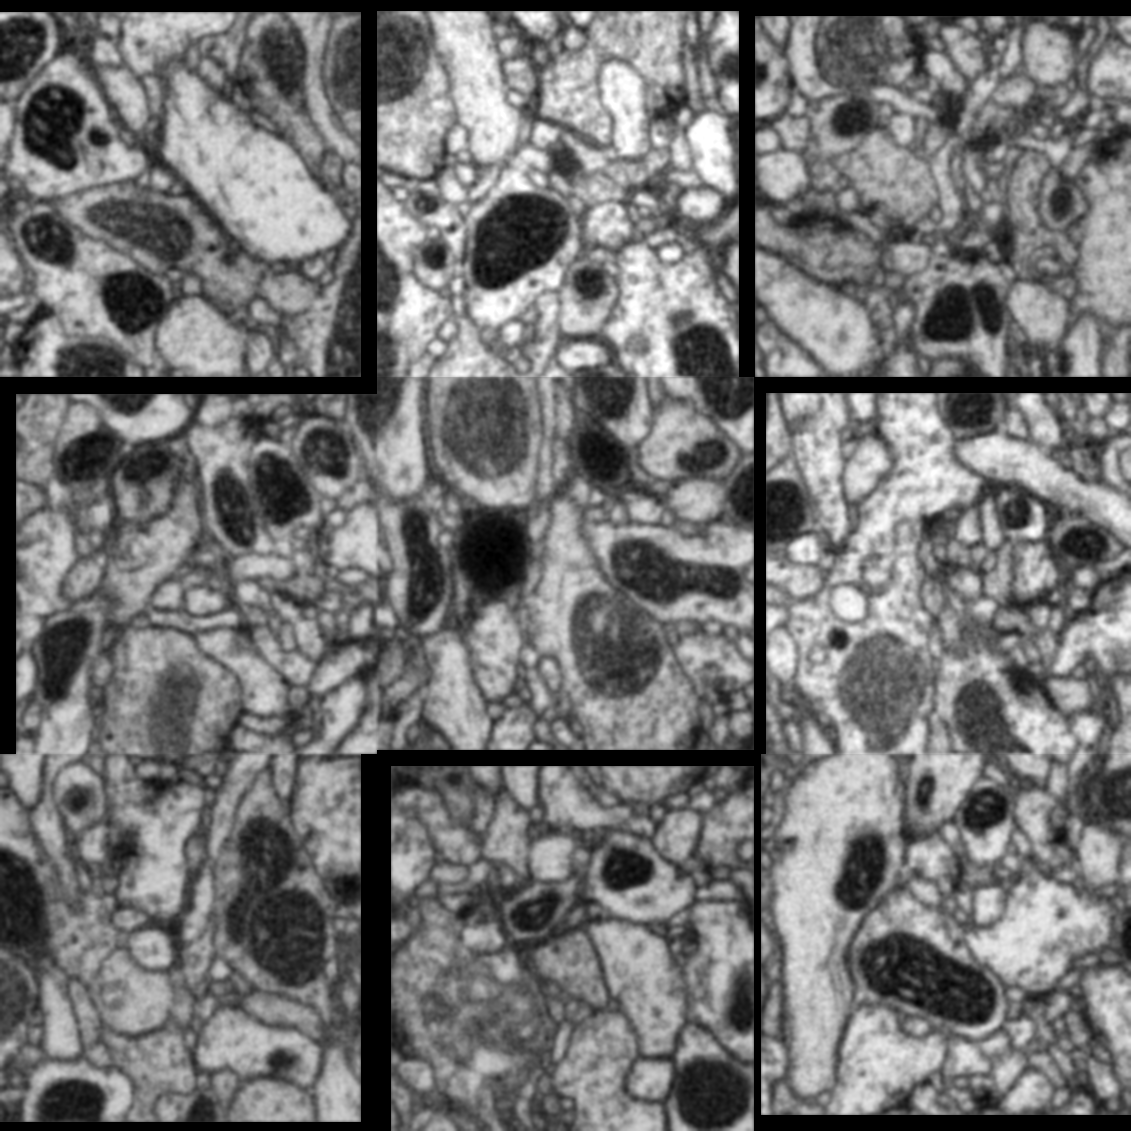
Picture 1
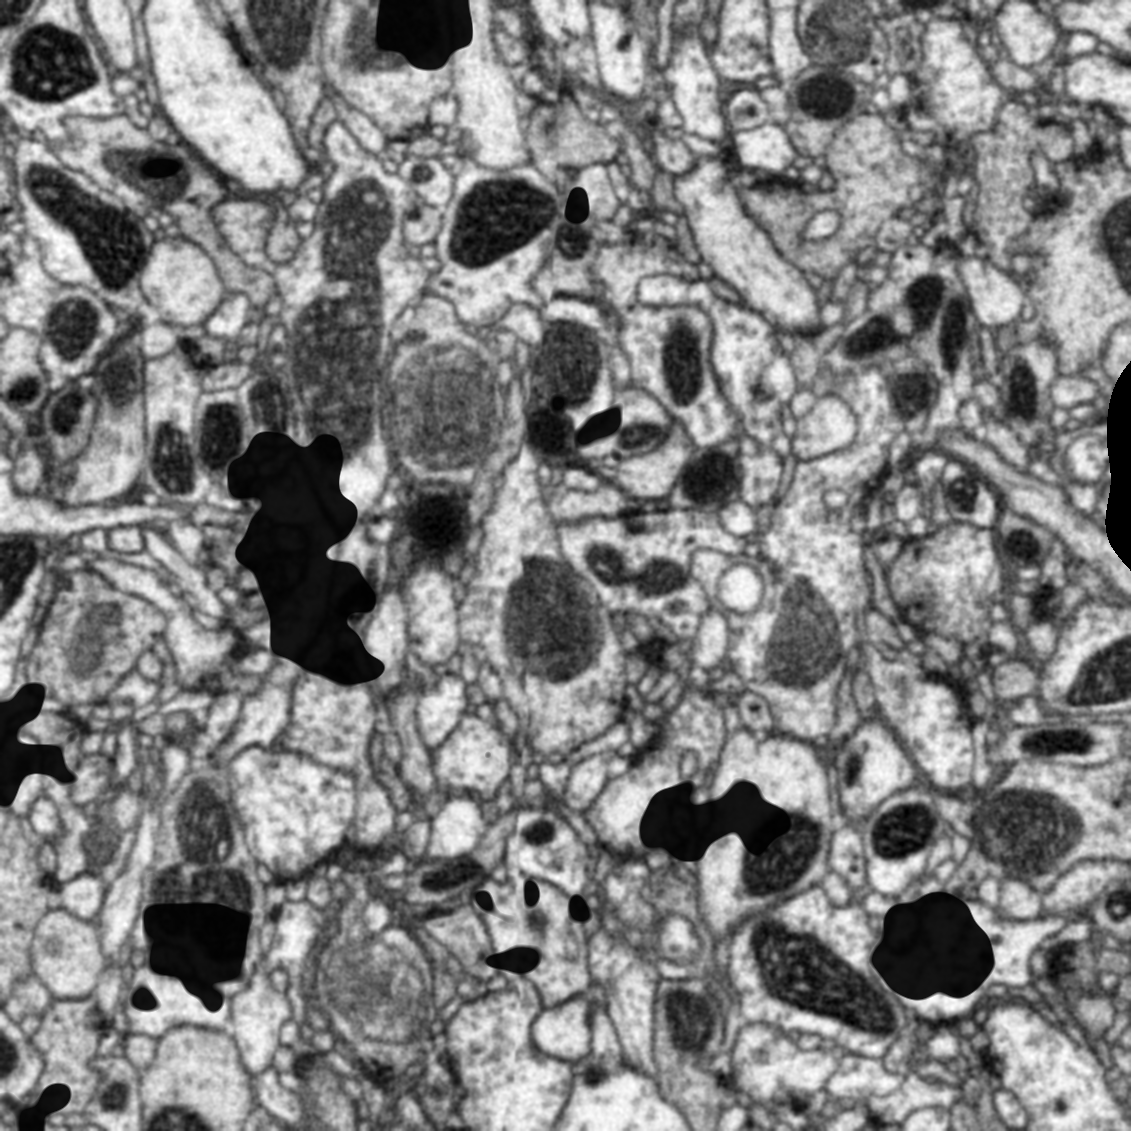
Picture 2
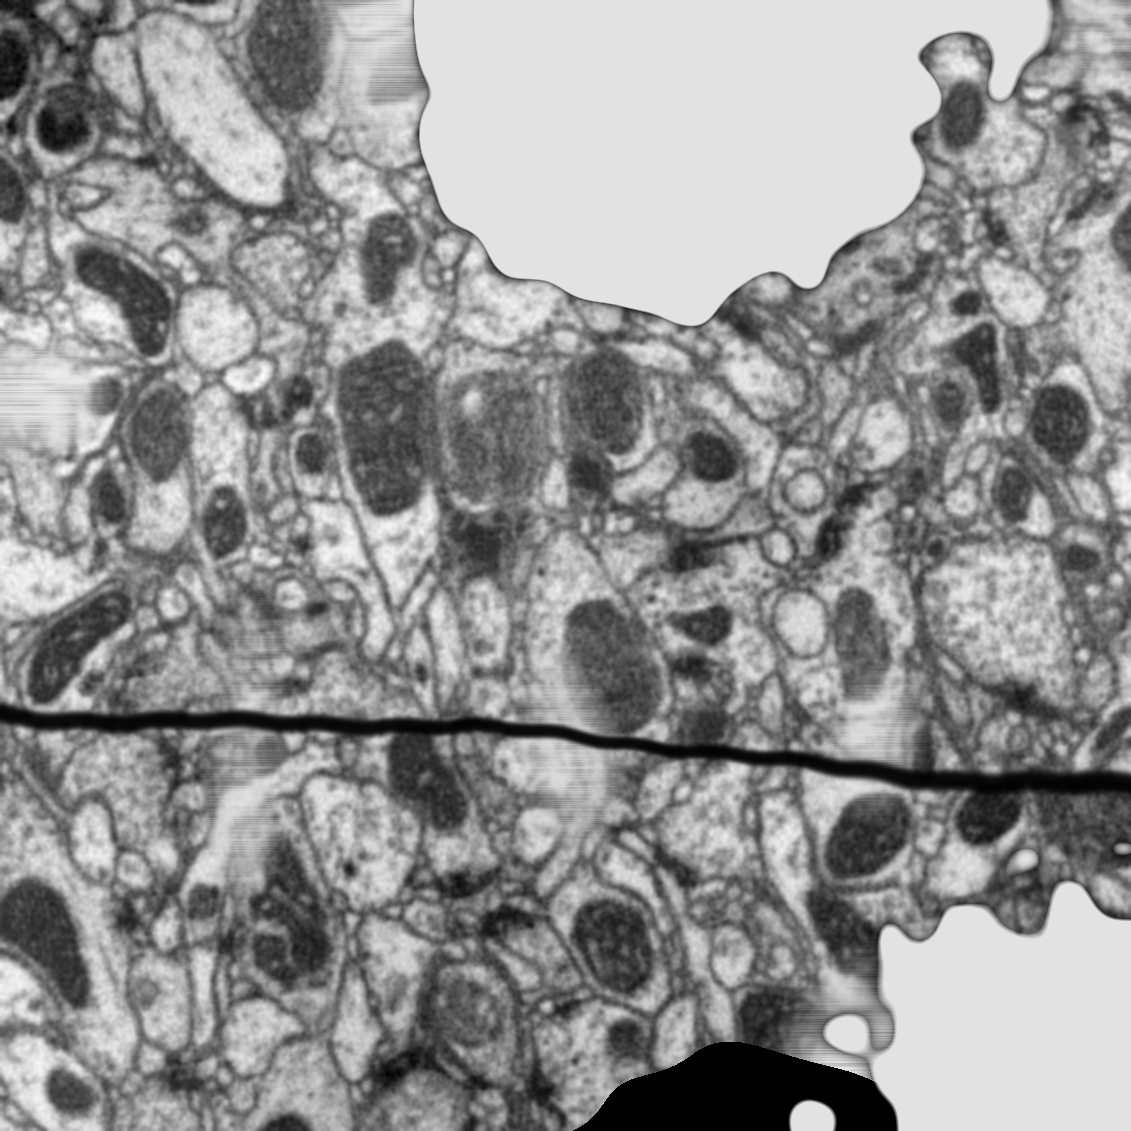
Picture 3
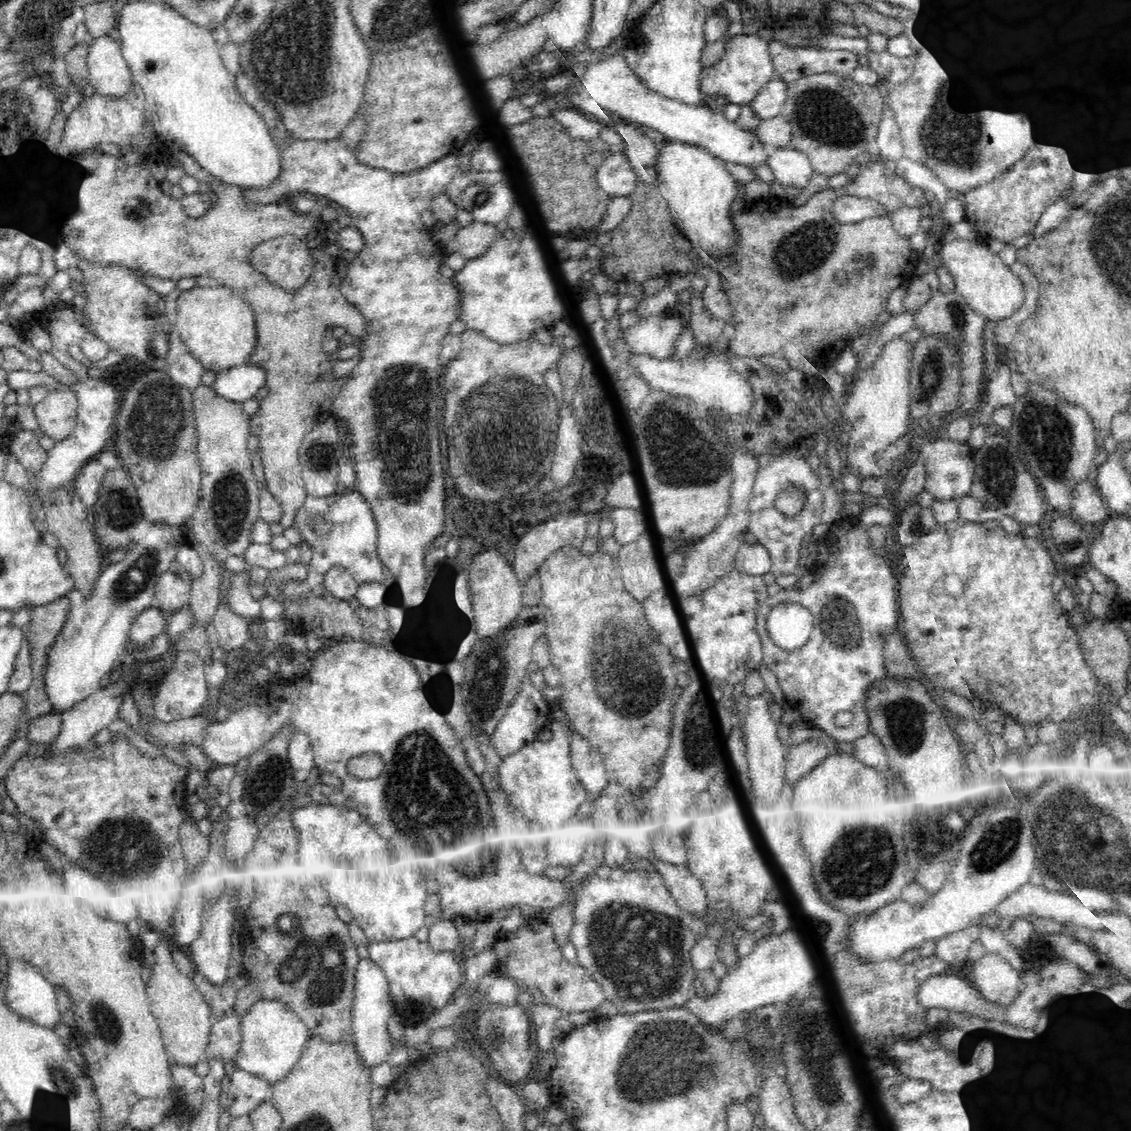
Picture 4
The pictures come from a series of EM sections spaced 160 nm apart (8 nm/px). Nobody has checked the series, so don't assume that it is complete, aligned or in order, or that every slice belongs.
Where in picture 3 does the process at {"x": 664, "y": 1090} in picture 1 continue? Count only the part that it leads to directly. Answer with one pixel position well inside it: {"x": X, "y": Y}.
{"x": 674, "y": 1051}

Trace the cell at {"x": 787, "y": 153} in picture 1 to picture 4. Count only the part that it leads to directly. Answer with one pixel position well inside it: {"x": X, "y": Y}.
{"x": 793, "y": 169}

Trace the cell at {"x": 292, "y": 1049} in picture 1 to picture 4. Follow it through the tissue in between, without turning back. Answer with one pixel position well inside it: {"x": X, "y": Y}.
{"x": 273, "y": 1039}

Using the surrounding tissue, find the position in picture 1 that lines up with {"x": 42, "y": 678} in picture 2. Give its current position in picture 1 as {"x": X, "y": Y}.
{"x": 125, "y": 748}

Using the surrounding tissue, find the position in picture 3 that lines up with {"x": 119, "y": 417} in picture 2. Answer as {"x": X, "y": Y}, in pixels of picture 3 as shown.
{"x": 163, "y": 474}

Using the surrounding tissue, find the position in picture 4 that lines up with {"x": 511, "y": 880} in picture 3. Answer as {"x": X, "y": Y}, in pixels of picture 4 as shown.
{"x": 534, "y": 896}

